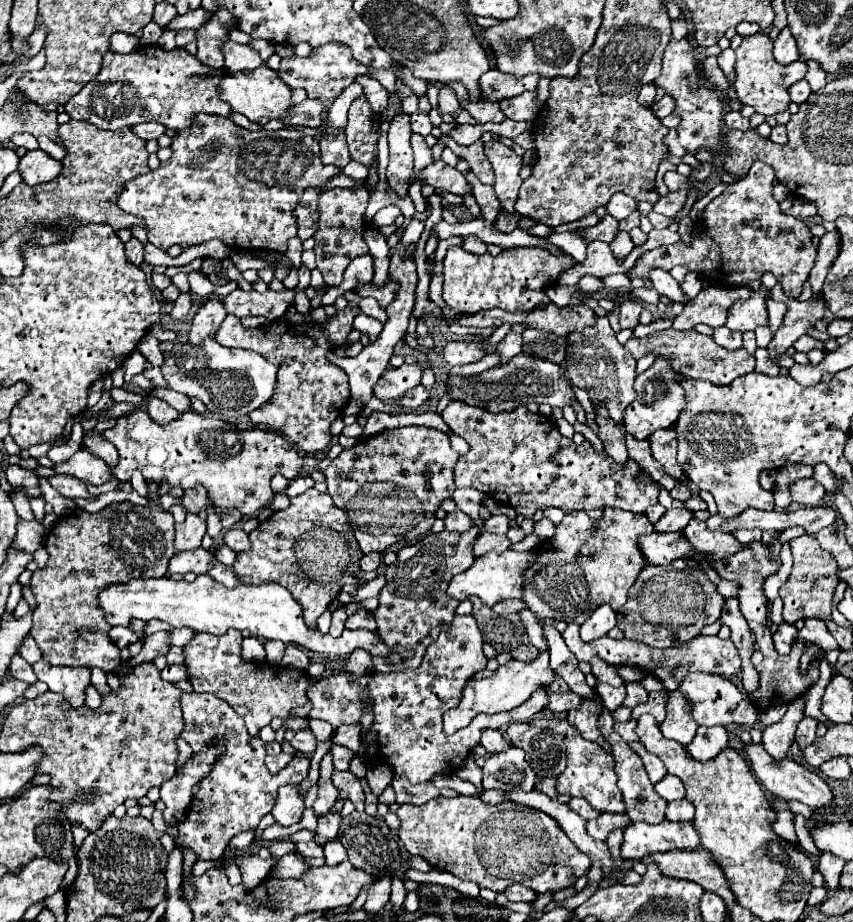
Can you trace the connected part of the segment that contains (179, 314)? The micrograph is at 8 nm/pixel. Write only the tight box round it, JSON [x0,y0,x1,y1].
[171,293,191,319]

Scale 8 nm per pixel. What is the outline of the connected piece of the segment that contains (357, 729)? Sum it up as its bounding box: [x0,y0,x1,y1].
[333,723,361,751]

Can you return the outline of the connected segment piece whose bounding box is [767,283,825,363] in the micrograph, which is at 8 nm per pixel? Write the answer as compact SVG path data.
M777 283L770 291L771 298L787 305L787 313L783 319L783 325L773 335L771 343L767 345L769 359L777 363L777 359L809 329L815 327L815 321L823 319L825 315L825 301L823 297L811 297L807 301L797 301L785 295L780 283Z

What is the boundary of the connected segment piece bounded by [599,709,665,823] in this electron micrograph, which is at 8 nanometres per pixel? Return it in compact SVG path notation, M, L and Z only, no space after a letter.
M607 709L601 711L599 717L599 731L603 733L605 741L611 743L611 753L615 759L615 771L619 775L619 789L623 793L623 801L625 801L625 813L631 817L631 821L645 821L645 823L659 823L665 819L665 801L655 793L653 783L647 777L647 771L643 767L643 761L639 755L635 755L629 745L619 737L619 733L613 731L613 717Z

